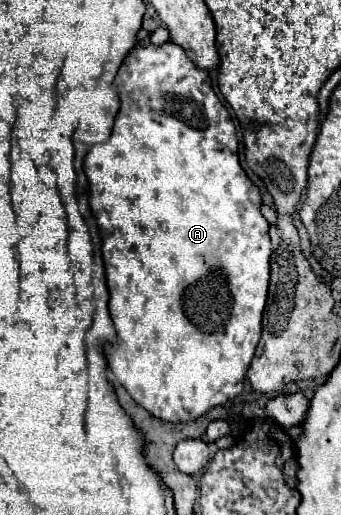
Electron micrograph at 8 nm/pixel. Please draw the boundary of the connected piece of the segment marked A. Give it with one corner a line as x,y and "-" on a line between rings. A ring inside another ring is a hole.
165,42
163,46
153,46
153,44
143,44
139,48
135,48
123,62
117,78
115,78
115,88
119,90
119,98
121,98
121,110
117,114
117,120
115,120
115,126
113,126
113,134
107,142
103,144
93,144
85,156
85,174
87,174
87,180
89,180
89,204
91,204
91,210
93,210
93,216
97,218
97,224
103,232
103,246
101,246
101,252
103,252
103,262
105,262
105,274
107,274
107,286
109,286
109,314
111,314
111,320
113,320
113,326
115,326
115,332
117,332
117,344
113,344
109,350
107,350
107,362
109,362
109,370
111,374
115,374
117,382
121,386
125,386
125,390
131,394
131,398
135,398
135,402
139,402
145,410
149,410
153,416
161,418
161,420
167,420
167,422
189,422
189,420
195,420
195,418
201,418
205,416
211,408
215,406
221,406
229,400
233,400
235,396
239,396
243,392
243,380
245,380
245,374
247,374
247,368
249,368
249,362
255,354
255,348
257,348
257,342
261,338
261,314
263,314
263,308
265,308
265,300
267,300
267,288
269,288
269,258
271,258
271,242
269,242
269,222
263,218
261,214
261,194
259,194
259,188
247,178
247,174
243,172
241,164
239,164
239,156
237,156
237,136
235,136
235,124
229,116
229,112
225,110
225,106
221,104
221,100
217,98
217,94
213,92
211,88
211,78
209,78
209,72
207,70
201,70
197,68
189,58
187,58
187,52
175,44
175,42
-
205,280
215,280
215,282
221,282
225,284
225,292
227,294
195,294
195,290
199,290
199,282
205,282

